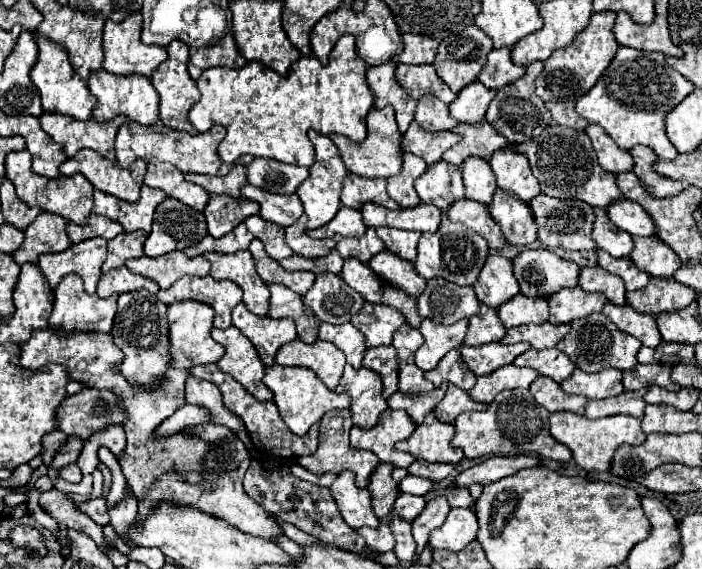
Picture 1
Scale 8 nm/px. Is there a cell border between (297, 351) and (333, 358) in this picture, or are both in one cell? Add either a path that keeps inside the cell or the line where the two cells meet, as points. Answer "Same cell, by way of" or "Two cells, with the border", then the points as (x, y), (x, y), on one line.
Same cell, by way of (315, 350)

